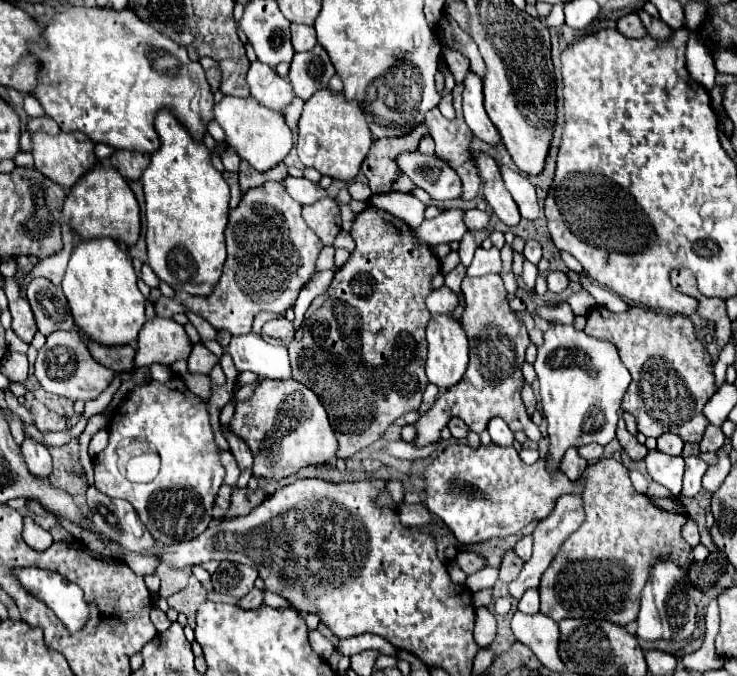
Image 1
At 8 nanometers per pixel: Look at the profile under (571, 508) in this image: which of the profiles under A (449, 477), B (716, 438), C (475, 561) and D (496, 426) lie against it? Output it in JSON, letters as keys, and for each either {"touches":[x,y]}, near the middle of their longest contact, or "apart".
{"A":{"touches":[556,502]},"B":"apart","C":"apart","D":"apart"}

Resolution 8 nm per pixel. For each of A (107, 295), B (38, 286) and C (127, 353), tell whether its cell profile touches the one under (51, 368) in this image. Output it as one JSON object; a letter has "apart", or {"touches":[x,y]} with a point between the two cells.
{"A":{"touches":[81,334]},"B":{"touches":[60,329]},"C":{"touches":[97,361]}}

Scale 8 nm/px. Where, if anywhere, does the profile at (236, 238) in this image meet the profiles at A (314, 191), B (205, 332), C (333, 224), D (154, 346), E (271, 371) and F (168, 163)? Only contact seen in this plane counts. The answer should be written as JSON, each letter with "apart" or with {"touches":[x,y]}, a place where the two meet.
{"A":{"touches":[290,195]},"B":{"touches":[202,318]},"C":{"touches":[310,227]},"D":{"touches":[163,317]},"E":{"touches":[242,334]},"F":{"touches":[222,268]}}

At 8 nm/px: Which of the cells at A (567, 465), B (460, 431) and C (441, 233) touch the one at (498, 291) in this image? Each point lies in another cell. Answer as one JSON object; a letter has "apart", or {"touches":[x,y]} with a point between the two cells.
{"A":"apart","B":{"touches":[462,421]},"C":"apart"}

